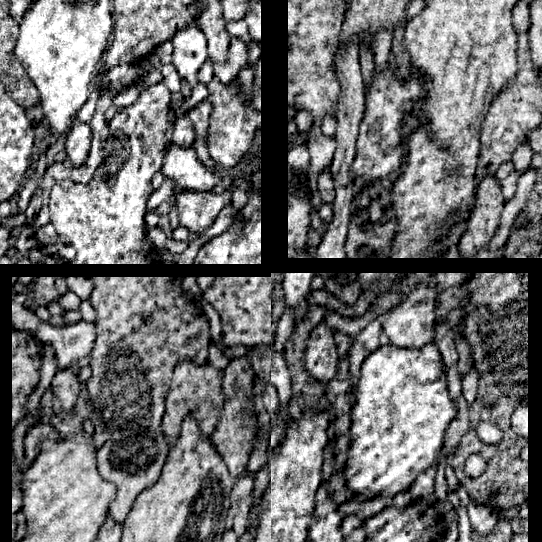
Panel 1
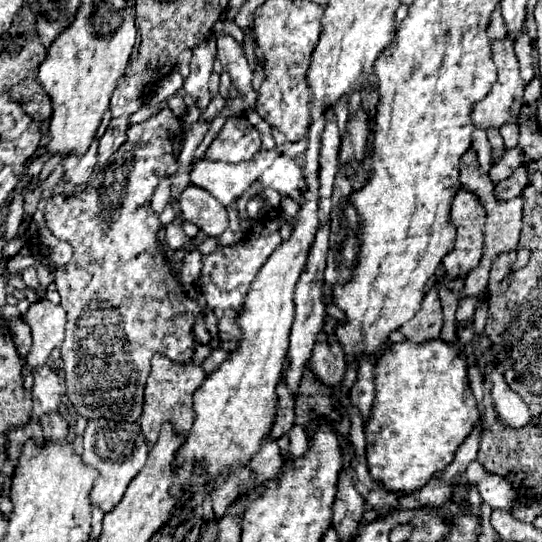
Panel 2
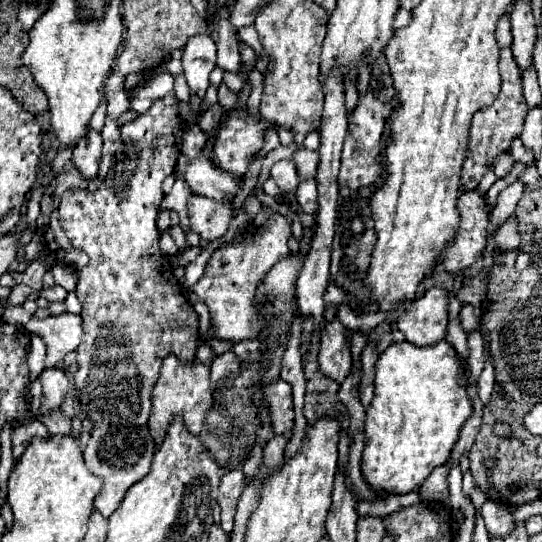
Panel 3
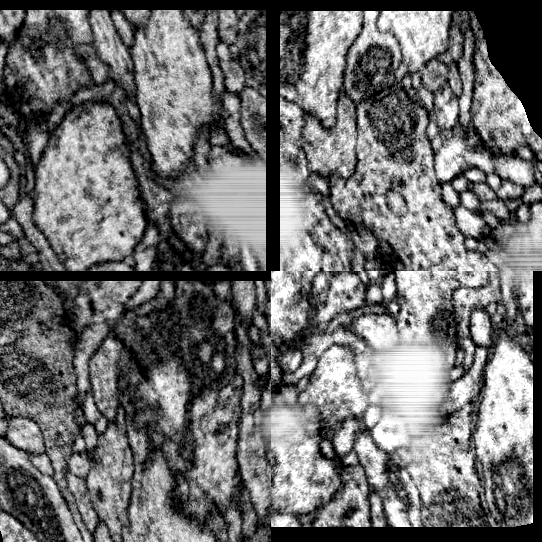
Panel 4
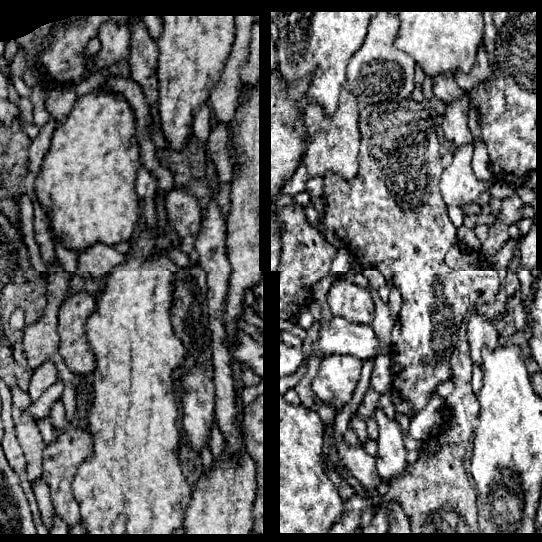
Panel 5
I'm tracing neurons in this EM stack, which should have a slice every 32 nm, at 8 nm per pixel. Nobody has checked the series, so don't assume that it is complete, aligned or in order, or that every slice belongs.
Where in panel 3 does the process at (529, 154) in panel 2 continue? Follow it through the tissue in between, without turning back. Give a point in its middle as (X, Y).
(532, 138)

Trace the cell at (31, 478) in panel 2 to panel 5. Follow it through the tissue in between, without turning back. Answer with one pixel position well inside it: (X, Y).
(441, 22)

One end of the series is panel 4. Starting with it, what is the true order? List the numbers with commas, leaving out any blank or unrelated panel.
4, 1, 3, 5, 2

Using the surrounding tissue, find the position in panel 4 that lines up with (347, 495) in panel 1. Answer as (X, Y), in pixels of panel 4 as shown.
(109, 102)

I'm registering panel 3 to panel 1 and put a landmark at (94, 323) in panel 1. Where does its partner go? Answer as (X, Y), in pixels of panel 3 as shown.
(83, 317)

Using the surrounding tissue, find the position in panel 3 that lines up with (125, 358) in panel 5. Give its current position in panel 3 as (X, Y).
(424, 203)

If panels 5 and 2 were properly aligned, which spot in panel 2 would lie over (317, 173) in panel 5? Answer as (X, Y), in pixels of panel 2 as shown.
(196, 362)

